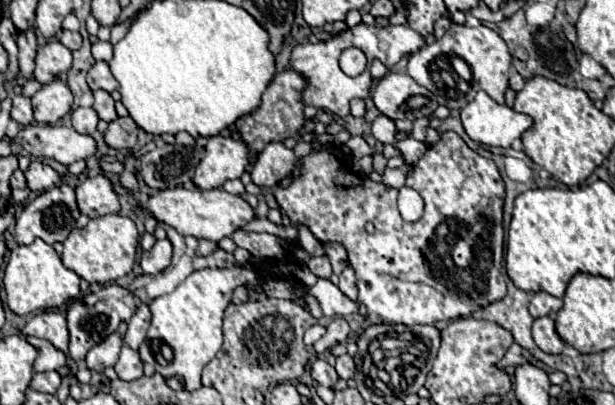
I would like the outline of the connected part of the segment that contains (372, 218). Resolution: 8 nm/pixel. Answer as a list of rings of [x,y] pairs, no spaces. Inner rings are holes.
[[[440,132],[440,140],[432,146],[426,148],[424,156],[412,166],[412,170],[406,176],[406,186],[414,188],[420,192],[424,198],[424,214],[416,222],[404,222],[400,212],[396,210],[396,190],[386,188],[384,184],[368,184],[366,186],[366,176],[360,178],[360,174],[354,174],[346,166],[346,154],[340,148],[334,146],[324,146],[320,150],[312,150],[308,156],[300,158],[292,170],[292,182],[284,188],[280,184],[272,186],[272,194],[280,204],[280,210],[288,214],[290,224],[296,228],[298,224],[304,224],[318,242],[340,242],[346,252],[348,252],[348,264],[354,268],[356,278],[358,278],[358,302],[362,302],[368,308],[368,318],[374,324],[406,324],[406,326],[416,326],[416,324],[436,324],[436,322],[446,322],[446,320],[456,320],[470,316],[478,308],[488,306],[494,300],[500,300],[506,296],[506,282],[502,276],[502,262],[504,262],[504,230],[502,230],[502,206],[504,206],[504,180],[496,168],[496,164],[490,158],[484,158],[476,154],[472,148],[466,146],[466,142],[456,134],[456,132]],[[366,224],[372,224],[372,230],[366,230]]]

